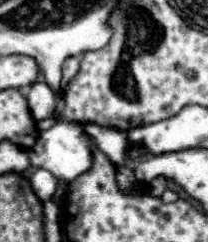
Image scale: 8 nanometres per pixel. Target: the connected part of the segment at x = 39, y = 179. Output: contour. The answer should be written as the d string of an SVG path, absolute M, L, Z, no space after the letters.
M33 169L29 181L31 181L31 187L39 195L41 201L53 199L55 189L57 189L57 181L55 181L55 177L49 171L45 171L45 169Z

